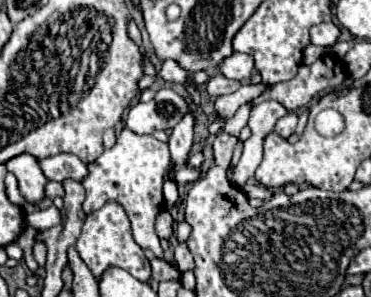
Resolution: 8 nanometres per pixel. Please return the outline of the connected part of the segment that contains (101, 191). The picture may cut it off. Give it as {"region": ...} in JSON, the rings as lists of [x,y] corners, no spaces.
{"region":[[[124,129],[118,135],[116,145],[112,149],[106,149],[94,163],[88,165],[90,175],[82,181],[86,189],[86,199],[82,203],[84,213],[90,215],[110,199],[118,201],[132,221],[132,233],[136,243],[142,249],[150,249],[158,259],[164,259],[160,239],[154,231],[154,219],[160,213],[160,209],[164,209],[162,185],[168,171],[168,163],[168,143],[162,143],[152,135],[134,135],[130,129]]]}

